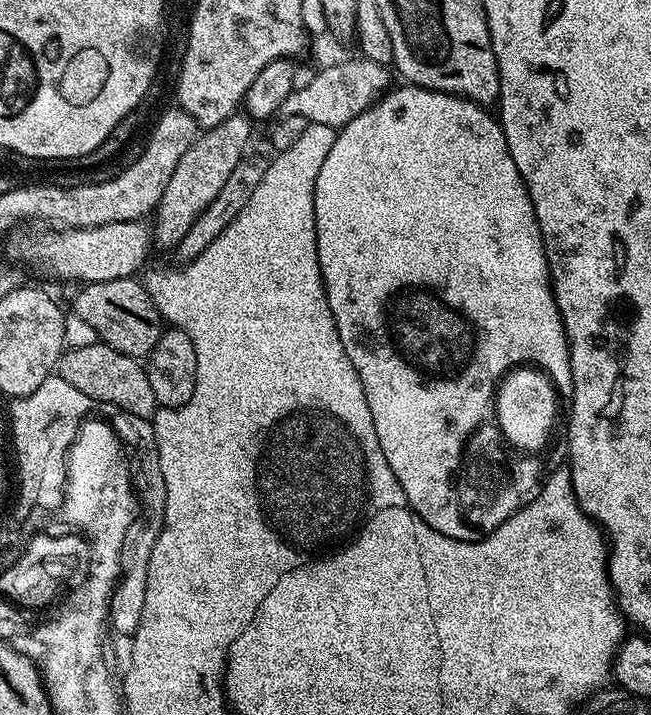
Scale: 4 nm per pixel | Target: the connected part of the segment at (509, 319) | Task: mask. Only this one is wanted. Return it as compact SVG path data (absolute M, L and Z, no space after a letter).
M415 86L393 87L388 90L375 104L369 106L364 113L358 114L349 124L340 128L336 133L334 146L330 146L330 154L322 162L322 170L318 170L318 178L314 182L314 222L316 223L316 245L318 246L318 266L322 274L322 282L326 290L326 298L330 302L330 310L334 314L334 322L338 326L338 338L342 338L342 346L346 350L346 358L354 362L354 370L358 370L358 378L366 390L366 406L370 406L370 418L374 418L374 434L378 434L378 446L382 446L382 454L386 454L386 462L390 462L390 470L394 470L394 478L398 478L398 486L402 486L402 494L406 494L408 504L438 534L446 534L455 540L477 539L478 532L471 528L471 523L461 516L456 516L456 500L452 500L452 484L448 484L448 476L452 476L452 468L456 468L456 452L460 452L460 440L464 440L464 432L480 420L480 412L484 412L484 404L488 404L488 392L492 392L492 380L496 380L496 372L508 364L508 360L540 360L552 376L556 376L556 384L564 388L564 392L572 392L572 371L570 370L570 350L568 349L568 335L552 293L552 279L548 273L548 259L544 253L544 239L542 230L538 226L538 218L534 214L532 199L528 188L524 185L522 174L518 174L518 166L514 166L514 158L510 154L510 146L506 146L506 134L500 129L500 121L492 116L487 107L475 104L465 96L451 96L449 92L436 92L432 88L418 88Z

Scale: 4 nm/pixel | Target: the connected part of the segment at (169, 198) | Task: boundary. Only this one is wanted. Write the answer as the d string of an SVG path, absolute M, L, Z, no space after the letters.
M237 114L197 135L196 140L179 159L178 166L174 167L174 174L155 208L154 240L157 245L161 244L172 250L178 242L182 242L182 238L186 238L186 230L190 230L202 210L206 210L206 206L210 206L210 202L218 198L218 190L222 190L234 166L238 166L238 162L249 151L248 139L252 136L252 127L253 121L247 115Z

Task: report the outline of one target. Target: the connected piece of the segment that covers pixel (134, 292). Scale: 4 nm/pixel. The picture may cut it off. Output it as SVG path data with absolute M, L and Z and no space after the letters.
M127 276L110 282L94 282L79 290L81 292L77 294L71 311L94 329L99 343L137 358L148 357L154 346L158 346L162 317L139 279Z

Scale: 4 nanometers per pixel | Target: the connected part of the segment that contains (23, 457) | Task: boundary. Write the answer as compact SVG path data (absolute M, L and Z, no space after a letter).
M53 374L42 382L31 396L17 397L11 404L12 440L16 452L17 469L42 468L48 464L51 456L67 457L80 423L97 409L97 403L82 391L75 389L59 374Z

